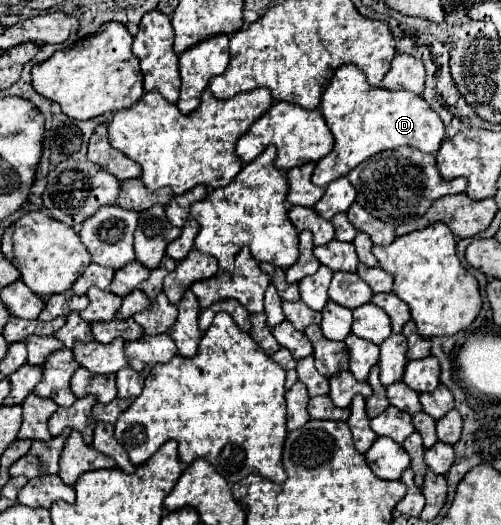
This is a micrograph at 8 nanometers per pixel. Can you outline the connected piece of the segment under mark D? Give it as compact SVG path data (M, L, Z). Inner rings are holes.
M341 66L327 90L323 92L321 106L329 130L335 136L333 150L321 158L313 172L313 184L327 186L329 182L347 176L357 164L369 156L393 150L401 146L413 146L421 152L437 152L445 138L445 128L441 118L431 110L431 106L417 94L407 90L385 90L373 88L365 74L357 66Z

